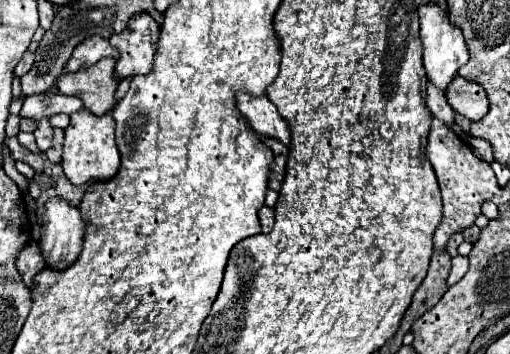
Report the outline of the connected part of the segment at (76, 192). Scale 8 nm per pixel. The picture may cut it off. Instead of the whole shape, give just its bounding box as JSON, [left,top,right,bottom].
[52,164,88,206]

